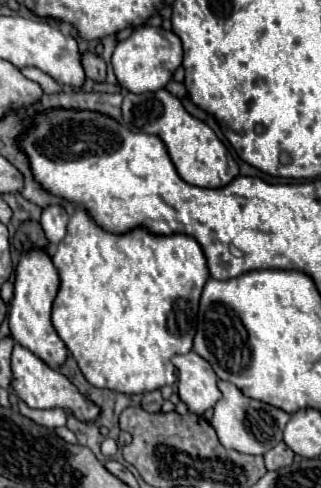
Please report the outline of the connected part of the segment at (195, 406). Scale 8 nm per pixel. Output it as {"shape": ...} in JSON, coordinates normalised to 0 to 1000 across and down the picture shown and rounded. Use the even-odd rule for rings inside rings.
{"shape":[[[589,719],[583,727],[545,727],[539,744],[558,756],[558,814],[589,842],[632,850],[645,838],[664,838],[688,818],[664,752],[607,719]]]}

